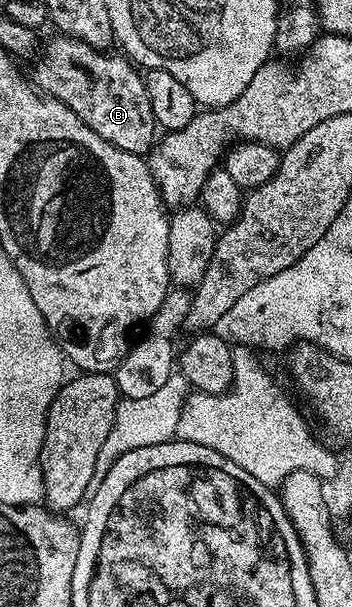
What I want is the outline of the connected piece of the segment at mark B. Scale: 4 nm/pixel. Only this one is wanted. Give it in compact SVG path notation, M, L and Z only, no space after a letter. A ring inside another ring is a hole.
M57 34L54 37L54 40L46 42L45 49L41 52L42 60L33 68L31 80L37 91L62 100L83 123L91 126L95 134L99 134L99 138L111 142L111 146L119 146L119 150L144 157L152 149L159 132L151 110L151 98L145 89L144 75L124 55L112 56L112 51L92 48L70 36Z

